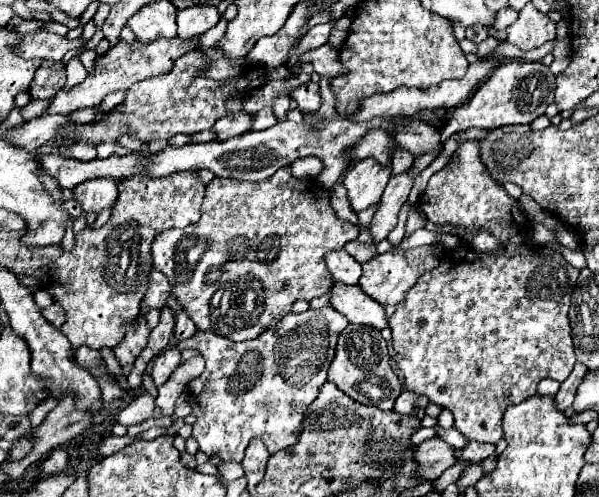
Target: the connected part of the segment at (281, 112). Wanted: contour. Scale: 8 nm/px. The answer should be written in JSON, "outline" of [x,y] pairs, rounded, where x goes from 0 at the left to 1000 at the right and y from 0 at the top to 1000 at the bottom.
{"outline":[[[464,191],[464,195],[457,199],[454,219],[457,219],[457,231],[461,231],[464,243],[474,243],[474,239],[477,239],[481,211],[484,211],[484,191]]]}

